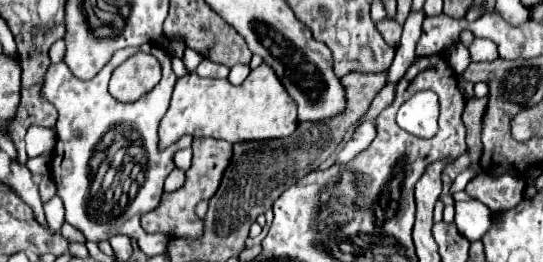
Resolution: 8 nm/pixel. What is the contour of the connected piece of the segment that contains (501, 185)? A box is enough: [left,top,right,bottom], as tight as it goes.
[466,174,524,210]

